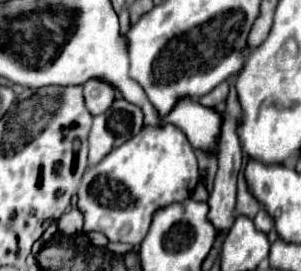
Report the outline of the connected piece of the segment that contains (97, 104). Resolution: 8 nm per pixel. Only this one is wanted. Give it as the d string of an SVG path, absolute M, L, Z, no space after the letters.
M88 79L84 83L84 99L88 111L92 115L100 115L114 103L116 89L102 79Z

